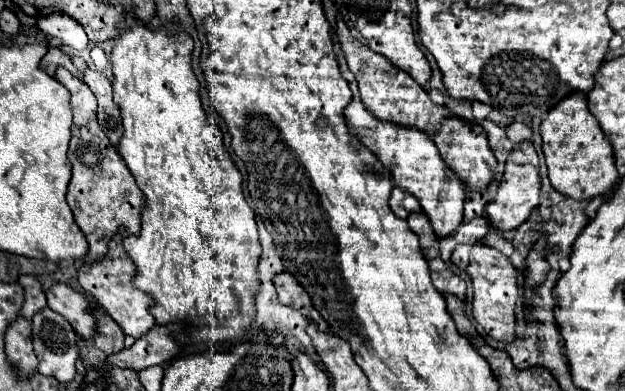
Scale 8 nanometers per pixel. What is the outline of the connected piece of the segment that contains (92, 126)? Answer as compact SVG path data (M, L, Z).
M57 68L55 78L69 90L71 94L71 112L73 112L73 136L69 142L69 162L73 166L73 176L69 182L67 192L67 204L71 206L75 214L75 222L85 234L89 242L89 252L85 260L99 262L107 250L109 238L119 228L125 228L125 234L137 236L141 230L141 204L143 204L143 192L131 178L129 168L125 166L125 160L117 154L117 150L109 144L107 136L101 132L95 110L97 100L93 98L93 92L85 82L73 78L69 70Z

